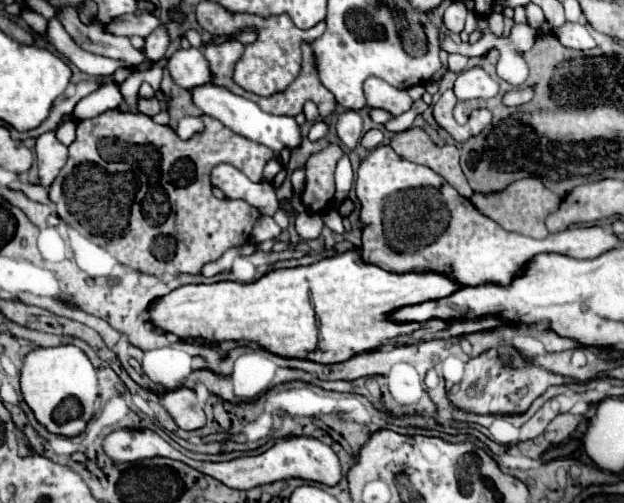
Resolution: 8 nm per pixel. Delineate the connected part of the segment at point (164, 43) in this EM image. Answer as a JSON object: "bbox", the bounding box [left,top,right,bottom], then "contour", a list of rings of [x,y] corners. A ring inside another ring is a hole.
{"bbox":[144,24,170,60],"contour":[[[160,24],[160,28],[156,28],[148,38],[146,38],[146,46],[144,46],[144,54],[148,60],[160,60],[164,58],[164,52],[170,44],[170,36],[164,24]]]}

